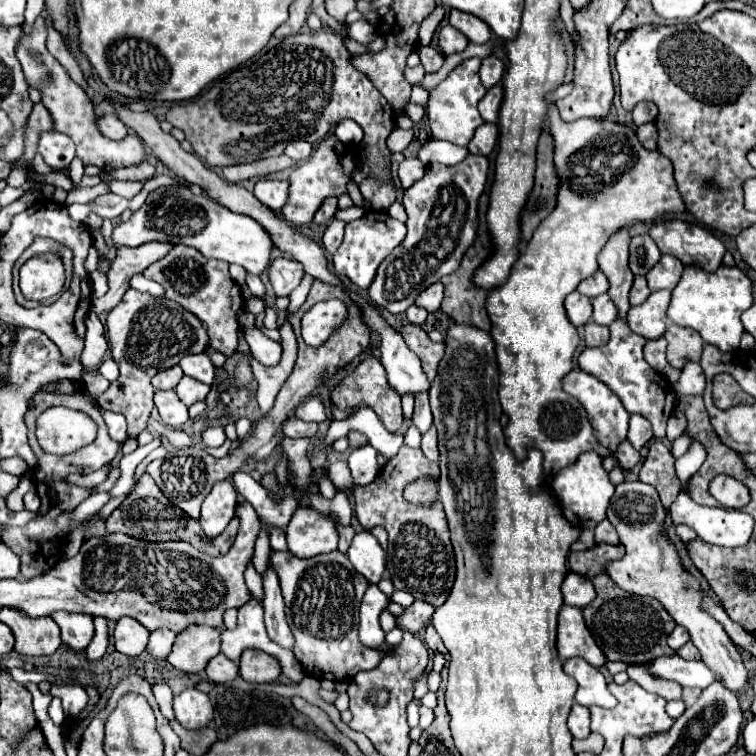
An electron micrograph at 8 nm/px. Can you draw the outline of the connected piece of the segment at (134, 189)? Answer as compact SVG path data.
M150 177L143 181L110 181L109 187L112 193L116 193L117 195L121 195L128 200L131 200L134 196L136 196L141 189L143 188L144 184L151 180L153 177Z

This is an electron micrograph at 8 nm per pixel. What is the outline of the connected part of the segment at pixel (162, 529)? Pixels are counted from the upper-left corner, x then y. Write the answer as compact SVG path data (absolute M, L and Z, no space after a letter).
M149 473L141 475L137 489L107 519L107 533L125 533L129 537L145 539L145 541L189 541L199 551L203 551L207 555L213 555L213 557L225 555L229 551L229 547L233 545L233 539L237 535L237 529L239 529L239 519L235 517L219 537L207 539L195 519L187 517L179 507L171 505L163 497L161 489L155 485L155 481L151 479Z

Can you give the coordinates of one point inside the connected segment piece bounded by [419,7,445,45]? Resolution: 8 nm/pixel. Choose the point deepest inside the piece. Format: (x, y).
(430, 23)

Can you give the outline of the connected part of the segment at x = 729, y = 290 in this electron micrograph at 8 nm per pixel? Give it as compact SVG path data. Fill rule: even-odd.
M687 265L681 281L673 289L667 317L681 327L695 329L705 343L713 343L723 351L739 349L743 335L741 313L753 303L752 283L739 267L719 267L715 273L705 273L697 265Z

